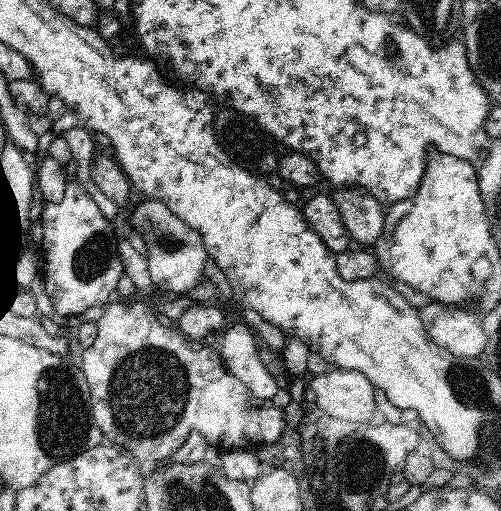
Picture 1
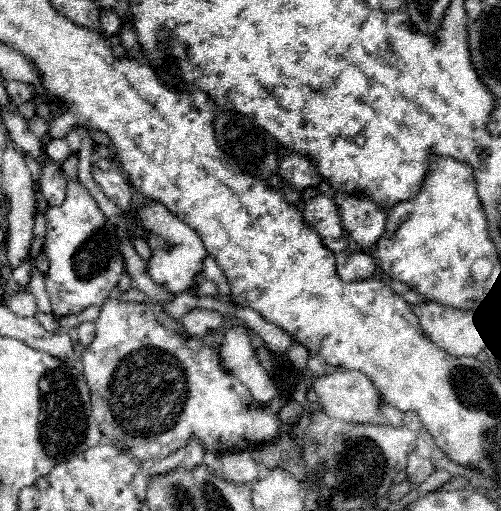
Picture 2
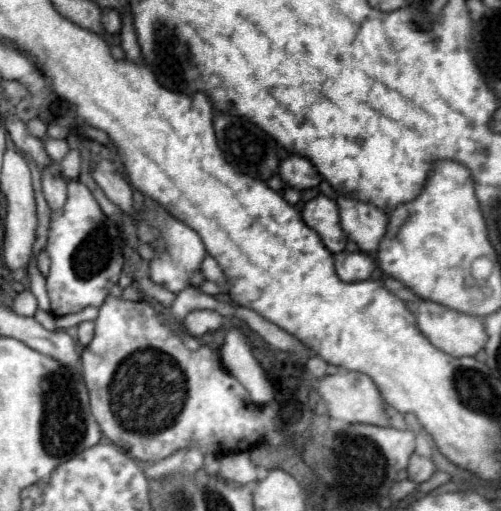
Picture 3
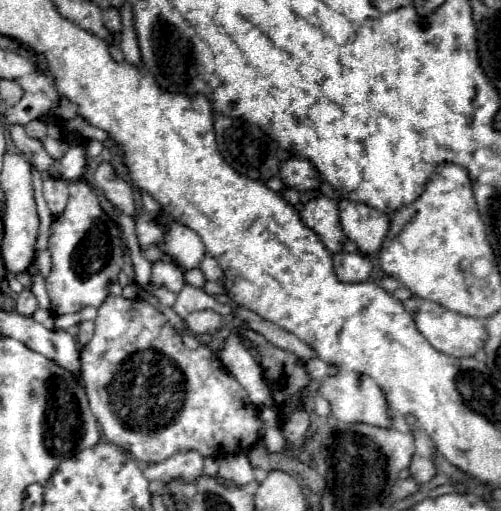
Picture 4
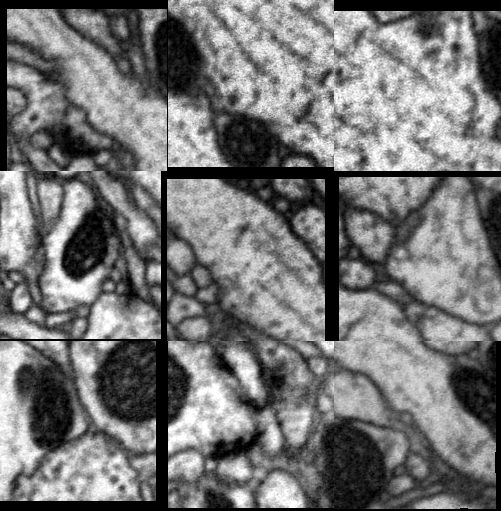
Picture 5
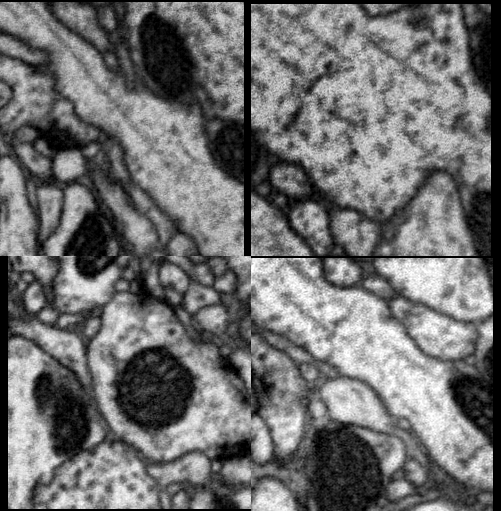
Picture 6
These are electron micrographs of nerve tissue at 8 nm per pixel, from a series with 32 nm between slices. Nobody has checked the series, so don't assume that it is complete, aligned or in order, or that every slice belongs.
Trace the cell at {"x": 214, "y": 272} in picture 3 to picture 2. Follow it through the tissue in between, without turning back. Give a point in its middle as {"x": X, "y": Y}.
{"x": 211, "y": 270}

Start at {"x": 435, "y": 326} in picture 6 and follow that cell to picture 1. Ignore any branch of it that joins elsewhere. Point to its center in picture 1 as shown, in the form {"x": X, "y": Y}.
{"x": 460, "y": 332}

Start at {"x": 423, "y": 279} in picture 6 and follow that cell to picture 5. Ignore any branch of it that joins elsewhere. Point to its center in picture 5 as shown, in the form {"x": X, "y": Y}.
{"x": 443, "y": 256}

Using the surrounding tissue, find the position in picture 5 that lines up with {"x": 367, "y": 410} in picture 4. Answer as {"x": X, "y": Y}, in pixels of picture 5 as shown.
{"x": 361, "y": 407}

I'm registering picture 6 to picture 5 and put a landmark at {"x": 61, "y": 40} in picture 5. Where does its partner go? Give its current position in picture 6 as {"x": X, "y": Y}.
{"x": 48, "y": 32}

